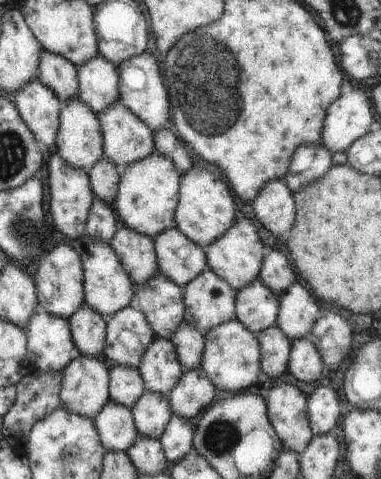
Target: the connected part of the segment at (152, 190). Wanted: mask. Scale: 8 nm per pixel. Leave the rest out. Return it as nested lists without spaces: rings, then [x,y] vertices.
[[[152,151],[140,161],[124,166],[119,171],[117,194],[112,203],[118,225],[151,240],[165,229],[175,227],[173,215],[178,199],[180,175],[174,164],[167,157]]]

